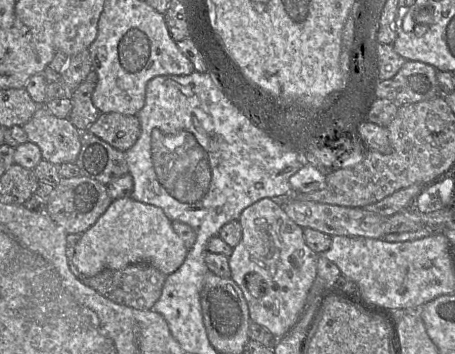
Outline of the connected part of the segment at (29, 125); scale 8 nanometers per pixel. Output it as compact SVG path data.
M40 105L22 127L28 141L39 147L43 160L55 166L76 162L81 150L81 132L69 118L58 118Z

